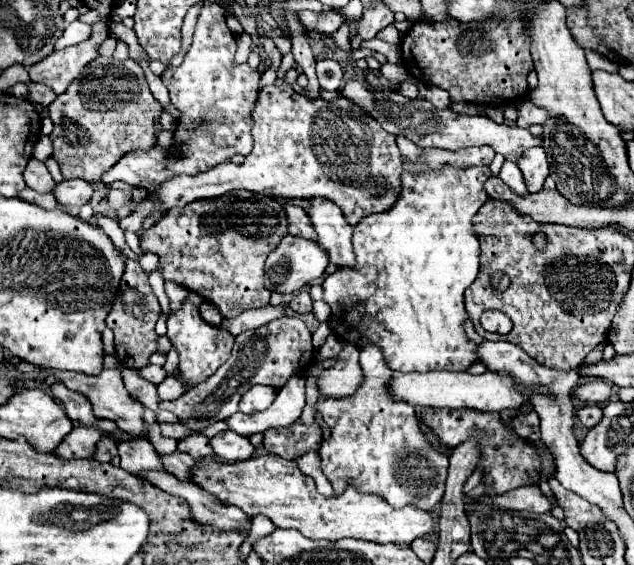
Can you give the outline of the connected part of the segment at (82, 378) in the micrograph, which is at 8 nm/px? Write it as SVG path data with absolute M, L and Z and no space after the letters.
M111 367L111 369L103 369L101 375L93 377L93 375L85 375L85 373L71 373L71 371L53 371L55 381L67 385L71 391L79 391L81 395L85 395L93 407L93 415L97 419L109 419L115 421L117 427L125 433L137 435L137 437L145 437L145 421L141 417L143 413L143 405L135 399L131 399L131 395L127 393L123 379L121 379L121 369L119 367Z

